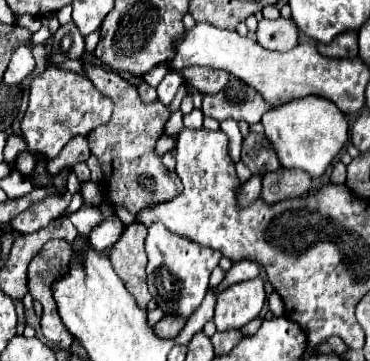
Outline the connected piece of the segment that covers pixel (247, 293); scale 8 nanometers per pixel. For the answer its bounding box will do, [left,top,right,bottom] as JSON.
[214,278,266,332]

